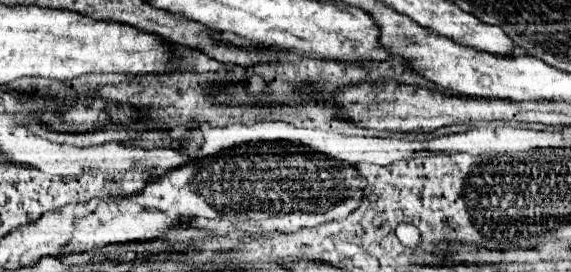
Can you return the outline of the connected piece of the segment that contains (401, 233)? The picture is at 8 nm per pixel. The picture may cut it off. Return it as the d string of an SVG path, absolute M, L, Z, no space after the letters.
M402 223L402 225L398 225L396 233L398 233L400 243L406 245L406 247L412 247L412 249L414 249L414 247L418 247L418 245L422 243L420 233L418 233L418 229L416 229L414 225L406 225L406 223Z

